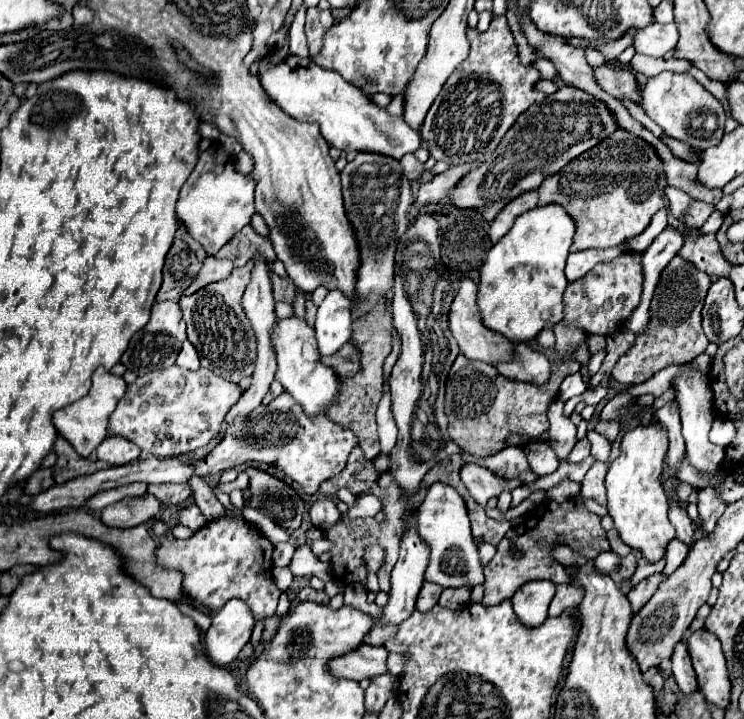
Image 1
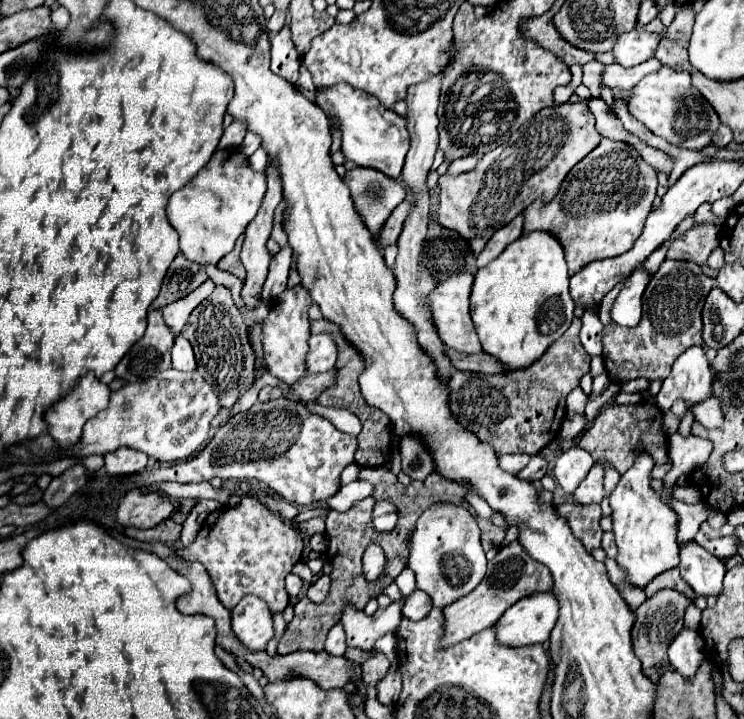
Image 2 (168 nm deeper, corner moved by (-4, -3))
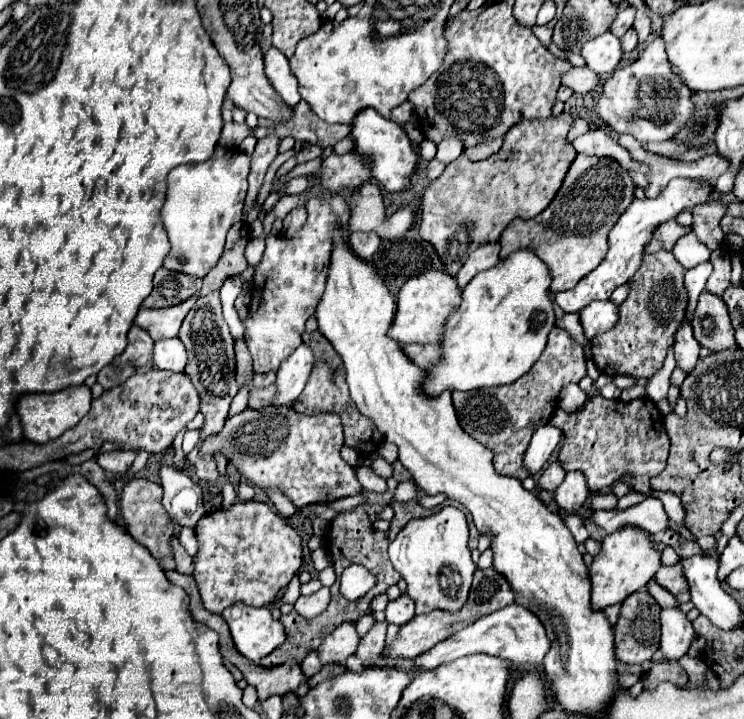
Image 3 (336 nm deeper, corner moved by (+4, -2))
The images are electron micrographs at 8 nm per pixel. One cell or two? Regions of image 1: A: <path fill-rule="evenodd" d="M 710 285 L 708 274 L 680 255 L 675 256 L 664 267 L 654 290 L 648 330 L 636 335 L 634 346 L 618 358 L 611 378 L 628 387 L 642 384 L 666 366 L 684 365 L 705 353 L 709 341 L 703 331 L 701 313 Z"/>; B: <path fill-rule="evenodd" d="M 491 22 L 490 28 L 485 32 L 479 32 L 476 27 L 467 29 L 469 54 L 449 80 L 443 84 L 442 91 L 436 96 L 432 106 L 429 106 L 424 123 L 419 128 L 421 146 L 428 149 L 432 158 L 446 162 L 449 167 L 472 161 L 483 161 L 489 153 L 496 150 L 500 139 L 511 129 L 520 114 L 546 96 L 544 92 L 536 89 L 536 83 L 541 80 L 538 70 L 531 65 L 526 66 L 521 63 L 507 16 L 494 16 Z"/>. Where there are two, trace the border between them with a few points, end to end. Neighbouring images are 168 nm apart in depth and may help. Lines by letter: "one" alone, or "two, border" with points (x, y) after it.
A: one
B: one

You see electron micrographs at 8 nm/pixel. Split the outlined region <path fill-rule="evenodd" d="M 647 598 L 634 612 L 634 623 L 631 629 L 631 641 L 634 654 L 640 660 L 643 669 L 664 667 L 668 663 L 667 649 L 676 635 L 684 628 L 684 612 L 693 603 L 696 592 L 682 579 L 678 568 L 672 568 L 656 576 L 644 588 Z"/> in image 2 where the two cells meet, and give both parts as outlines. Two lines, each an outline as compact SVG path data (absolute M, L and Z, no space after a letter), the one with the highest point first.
M672 568L664 573L660 573L651 583L646 585L644 593L646 593L647 597L652 597L652 595L665 588L678 590L678 593L685 595L692 603L697 596L692 587L682 579L678 568Z
M662 589L652 597L647 597L644 603L634 612L634 623L631 629L631 641L634 654L640 660L643 669L664 667L668 663L667 649L676 635L684 628L684 612L692 602L675 589Z

